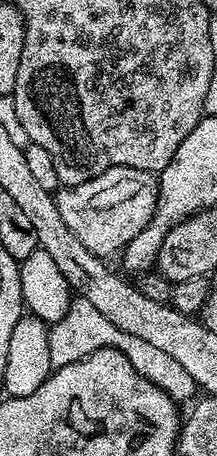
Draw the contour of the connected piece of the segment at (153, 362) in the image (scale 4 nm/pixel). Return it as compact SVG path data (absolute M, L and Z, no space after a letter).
M76 298L69 303L64 317L49 327L48 341L53 369L70 366L70 362L84 360L90 354L103 348L116 348L122 354L126 354L126 358L138 370L138 374L142 374L148 380L162 382L164 391L173 400L183 402L189 399L188 401L191 401L197 395L197 384L194 378L182 368L181 363L170 358L165 351L158 350L153 343L146 342L143 338L136 338L134 334L126 334L126 330L118 330L114 322L109 322L96 307L90 306L90 302L85 300Z

